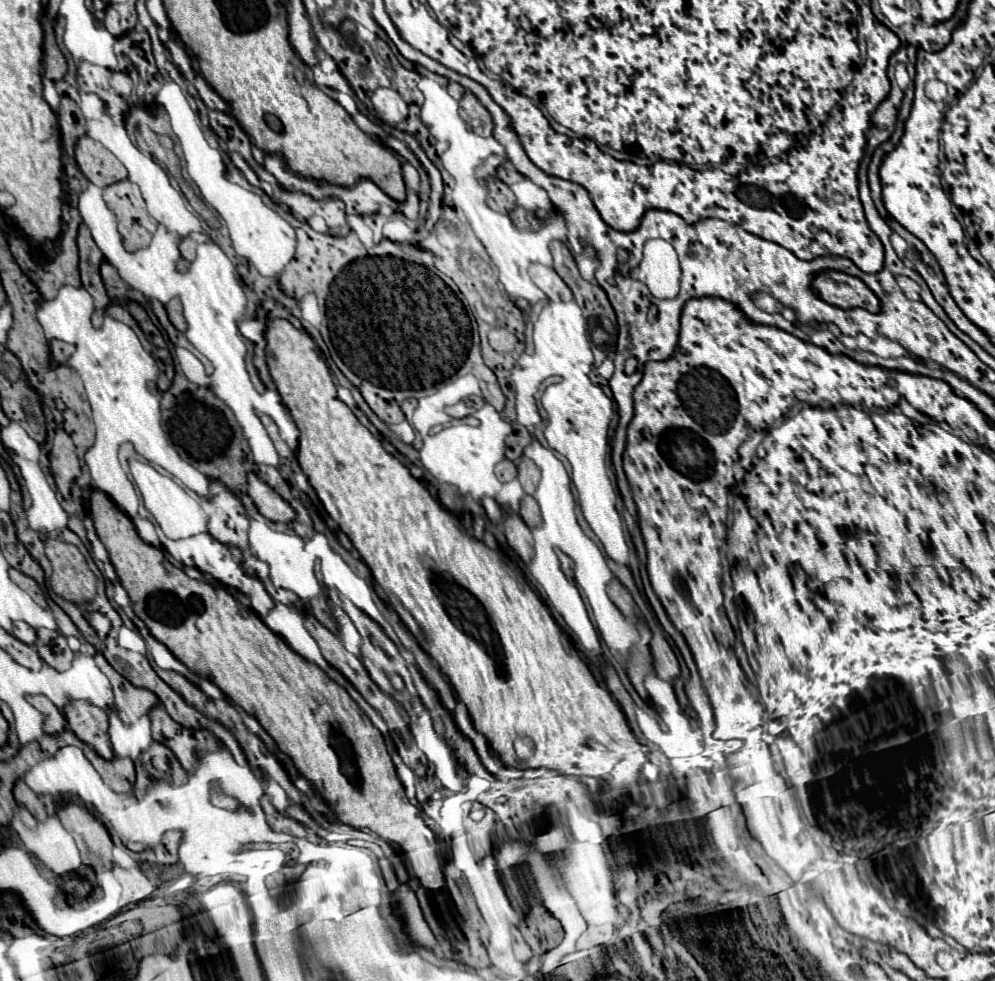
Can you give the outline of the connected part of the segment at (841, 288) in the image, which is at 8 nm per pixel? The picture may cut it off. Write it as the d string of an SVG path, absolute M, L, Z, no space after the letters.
M825 270L815 278L815 292L833 306L839 308L865 308L873 314L881 312L881 300L875 296L875 292L859 278Z

